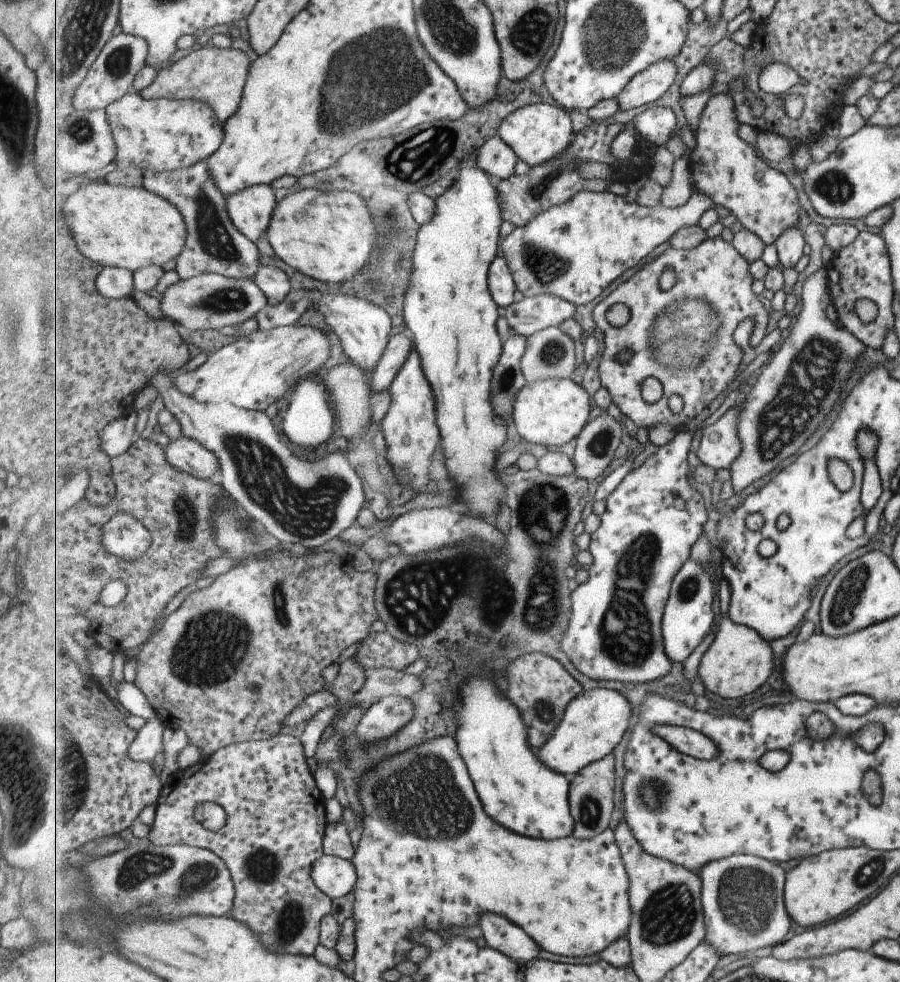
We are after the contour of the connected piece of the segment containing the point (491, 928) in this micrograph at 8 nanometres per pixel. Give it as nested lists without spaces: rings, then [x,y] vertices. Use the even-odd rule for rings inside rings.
[[[482,914],[479,926],[489,947],[521,965],[528,966],[541,954],[541,947],[537,946],[537,941],[503,916]]]

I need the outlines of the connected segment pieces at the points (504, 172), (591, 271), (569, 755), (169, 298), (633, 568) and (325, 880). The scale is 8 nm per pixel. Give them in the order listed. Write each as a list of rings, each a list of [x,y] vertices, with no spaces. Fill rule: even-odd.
[[[499,134],[490,138],[480,148],[476,156],[478,165],[489,176],[496,176],[499,180],[503,181],[515,175],[517,158],[516,151]]]
[[[579,190],[563,204],[538,214],[528,225],[515,227],[511,233],[502,238],[501,255],[513,266],[517,274],[517,288],[525,296],[550,294],[561,297],[576,305],[589,304],[597,296],[605,294],[627,270],[637,268],[655,248],[671,240],[681,229],[698,224],[709,208],[715,207],[709,195],[699,190],[682,207],[667,208],[641,206],[629,200],[626,193],[619,190],[592,191]]]
[[[608,688],[588,690],[572,700],[564,721],[536,752],[549,768],[572,777],[586,766],[610,755],[619,746],[629,728],[631,714],[633,707],[622,692]]]
[[[219,273],[180,279],[162,294],[160,301],[165,317],[192,331],[209,328],[219,331],[225,326],[242,325],[269,305],[267,296],[253,279],[234,279]]]
[[[677,430],[674,438],[666,445],[658,447],[658,451],[645,460],[645,462],[633,472],[628,473],[613,492],[604,499],[605,510],[599,515],[601,526],[590,534],[588,551],[592,556],[592,565],[587,569],[589,580],[571,591],[572,620],[562,638],[562,650],[576,664],[576,667],[593,680],[610,680],[626,683],[650,683],[651,680],[664,677],[669,674],[673,663],[669,660],[665,652],[664,634],[662,631],[662,621],[664,612],[668,605],[669,597],[672,594],[673,579],[680,573],[681,567],[691,558],[693,545],[703,535],[703,528],[709,520],[707,510],[705,510],[705,500],[699,495],[699,490],[691,484],[689,480],[689,452],[691,452],[691,442],[695,438],[694,431]]]
[[[324,855],[311,868],[311,878],[329,898],[347,896],[356,888],[358,874],[352,861],[335,856]]]

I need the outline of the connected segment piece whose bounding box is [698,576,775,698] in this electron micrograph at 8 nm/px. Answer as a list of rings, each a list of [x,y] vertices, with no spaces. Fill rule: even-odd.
[[[722,576],[718,580],[719,628],[716,637],[703,655],[698,676],[705,688],[721,698],[743,698],[753,694],[763,686],[773,674],[773,647],[756,630],[737,624],[729,615],[729,603],[732,596],[729,582]]]

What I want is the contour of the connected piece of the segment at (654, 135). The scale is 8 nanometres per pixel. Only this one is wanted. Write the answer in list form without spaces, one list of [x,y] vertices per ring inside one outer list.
[[[649,106],[633,122],[637,125],[644,140],[656,146],[667,144],[679,125],[676,112],[667,107]]]

